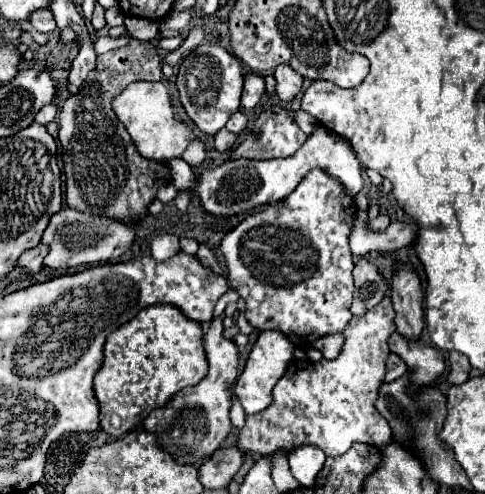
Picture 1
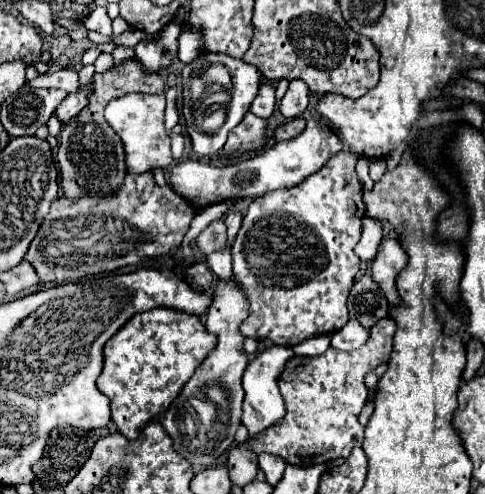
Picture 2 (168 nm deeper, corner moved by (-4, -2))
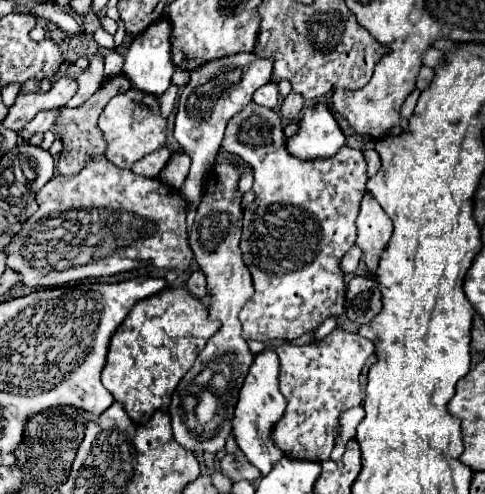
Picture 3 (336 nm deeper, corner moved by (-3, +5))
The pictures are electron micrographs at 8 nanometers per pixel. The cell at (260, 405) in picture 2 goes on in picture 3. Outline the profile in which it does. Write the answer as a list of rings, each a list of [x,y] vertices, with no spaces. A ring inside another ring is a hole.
[[[264,350],[254,358],[254,364],[248,370],[232,418],[232,434],[236,438],[238,448],[244,452],[248,462],[262,472],[262,476],[266,476],[272,466],[284,456],[284,452],[274,444],[270,434],[272,426],[282,418],[284,408],[286,400],[278,390],[278,354],[274,350]]]

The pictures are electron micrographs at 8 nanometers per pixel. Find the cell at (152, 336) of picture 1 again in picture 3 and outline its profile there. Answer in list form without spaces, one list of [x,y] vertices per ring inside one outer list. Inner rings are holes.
[[[168,286],[162,292],[136,302],[134,308],[130,310],[130,314],[126,316],[126,320],[118,326],[118,330],[114,332],[114,336],[110,340],[108,360],[102,370],[102,384],[112,392],[116,402],[124,404],[128,416],[136,424],[146,424],[146,420],[150,420],[150,416],[156,410],[166,408],[170,404],[170,396],[176,390],[178,382],[192,368],[196,356],[202,352],[208,338],[218,328],[220,328],[218,320],[208,318],[208,308],[198,298],[194,298],[184,288]]]

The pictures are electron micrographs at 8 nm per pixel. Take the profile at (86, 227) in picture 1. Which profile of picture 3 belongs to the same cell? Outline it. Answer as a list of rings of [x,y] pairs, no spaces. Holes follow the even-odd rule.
[[[104,156],[88,158],[86,166],[74,176],[56,174],[38,194],[38,210],[26,220],[18,236],[6,248],[6,266],[22,276],[28,288],[56,288],[84,278],[106,278],[136,270],[140,262],[152,262],[156,268],[188,270],[192,250],[186,232],[186,200],[178,190],[170,190],[156,178],[144,178],[130,170],[110,164]]]

